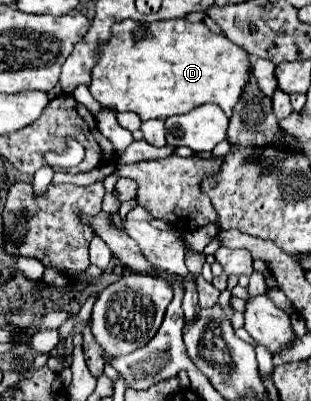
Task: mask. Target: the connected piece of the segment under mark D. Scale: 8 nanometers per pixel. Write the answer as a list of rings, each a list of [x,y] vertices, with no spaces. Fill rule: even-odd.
[[[124,19],[122,23],[114,23],[112,39],[102,47],[102,57],[92,69],[90,93],[104,107],[112,107],[116,111],[134,111],[142,121],[188,113],[204,103],[214,103],[222,107],[226,117],[232,117],[232,109],[242,97],[252,73],[254,67],[250,63],[248,51],[226,39],[226,35],[212,33],[202,21],[192,23],[188,19],[170,19],[140,23],[134,19]]]

